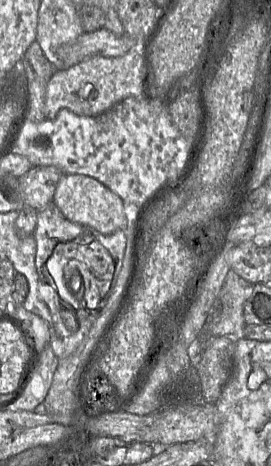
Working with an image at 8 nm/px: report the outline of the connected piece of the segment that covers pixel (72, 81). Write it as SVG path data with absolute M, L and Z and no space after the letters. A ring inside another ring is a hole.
M140 49L118 57L93 56L66 70L55 71L47 83L45 119L54 119L61 109L80 116L100 115L126 98L142 96L146 74L147 65Z

